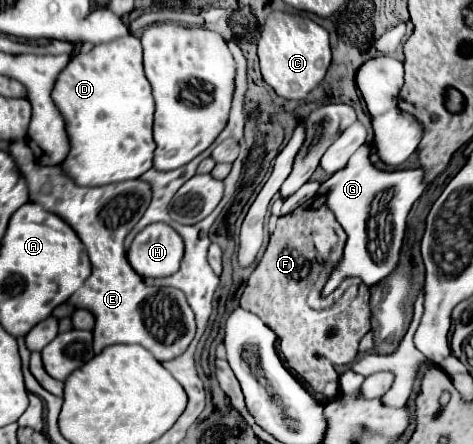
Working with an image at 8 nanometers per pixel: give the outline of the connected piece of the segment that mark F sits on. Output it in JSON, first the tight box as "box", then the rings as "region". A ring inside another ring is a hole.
{"box":[241,196,369,400],"region":[[[321,196],[309,198],[307,202],[309,204],[301,204],[291,214],[277,220],[263,260],[247,280],[245,292],[241,296],[241,308],[257,314],[277,334],[287,366],[313,392],[331,400],[337,396],[339,388],[335,386],[335,366],[351,364],[357,356],[359,340],[369,332],[369,288],[359,282],[355,290],[349,288],[327,310],[311,310],[307,306],[307,296],[303,294],[309,294],[313,280],[321,270],[321,264],[315,256],[311,224],[317,222],[315,216],[321,214],[319,210],[327,210],[323,208]]]}

